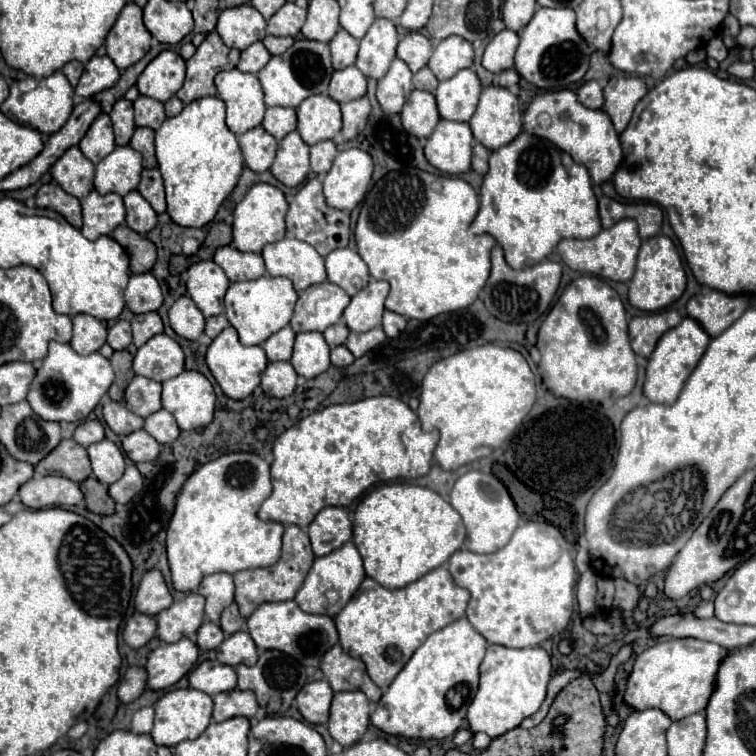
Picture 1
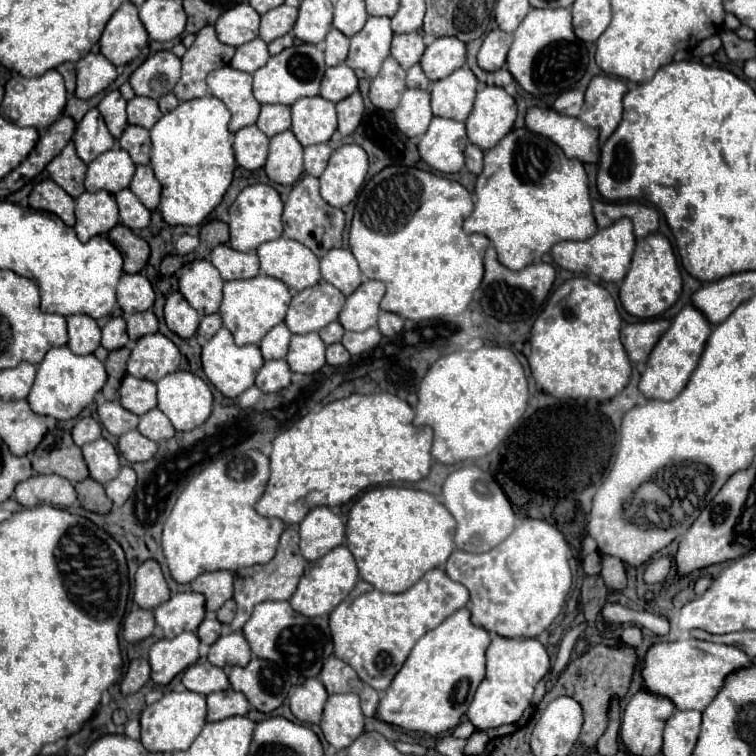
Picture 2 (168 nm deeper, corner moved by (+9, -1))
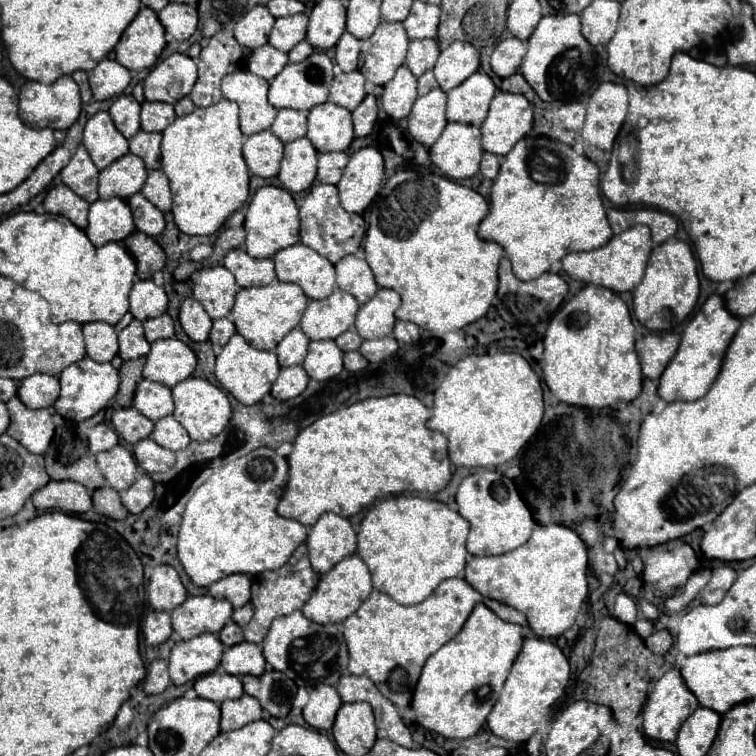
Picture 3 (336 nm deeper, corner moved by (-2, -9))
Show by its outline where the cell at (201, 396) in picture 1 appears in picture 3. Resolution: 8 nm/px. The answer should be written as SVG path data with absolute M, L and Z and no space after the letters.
M188 377L188 379L180 381L178 385L174 385L172 399L176 405L176 409L174 409L176 421L188 431L188 435L194 441L208 441L208 439L216 437L218 433L222 433L222 429L226 427L230 414L232 414L226 391L210 383L207 379L200 379L200 377Z

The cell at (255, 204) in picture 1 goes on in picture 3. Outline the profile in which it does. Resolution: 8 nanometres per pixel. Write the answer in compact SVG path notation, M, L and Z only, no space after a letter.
M264 185L260 187L248 207L246 207L246 221L244 221L244 229L246 229L246 253L252 253L252 257L272 257L278 249L284 249L288 245L294 245L300 235L300 219L298 219L298 209L294 205L292 193L288 189L282 187L274 187L274 185Z

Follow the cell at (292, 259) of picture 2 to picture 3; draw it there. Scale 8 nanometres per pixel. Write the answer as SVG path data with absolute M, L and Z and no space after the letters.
M302 243L280 249L274 255L274 265L280 281L300 285L310 299L324 299L336 287L334 265Z

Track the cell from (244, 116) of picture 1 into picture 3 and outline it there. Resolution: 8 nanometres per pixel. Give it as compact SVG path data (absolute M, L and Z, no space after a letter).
M234 71L222 81L222 95L240 107L240 129L252 135L270 129L276 109L268 103L268 81L246 71Z

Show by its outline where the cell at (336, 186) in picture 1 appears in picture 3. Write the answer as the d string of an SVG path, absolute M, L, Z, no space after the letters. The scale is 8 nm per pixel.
M362 147L350 155L344 167L342 179L338 181L340 203L348 213L360 213L378 193L384 175L384 159L378 149Z

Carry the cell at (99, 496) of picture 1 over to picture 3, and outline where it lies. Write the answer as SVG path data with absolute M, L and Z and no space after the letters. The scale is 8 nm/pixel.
M108 485L94 491L94 509L100 515L106 515L110 519L124 519L128 515L128 511L124 509L124 505L120 503L118 491L114 491Z

